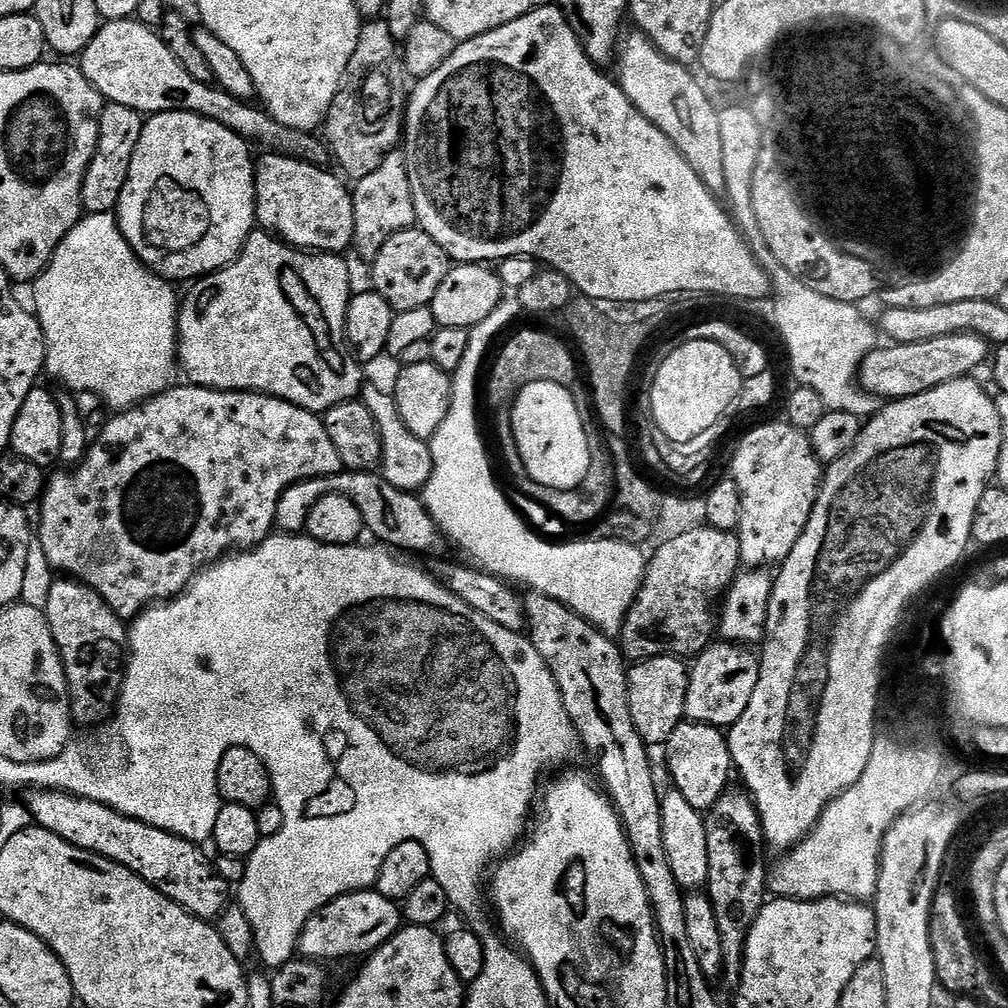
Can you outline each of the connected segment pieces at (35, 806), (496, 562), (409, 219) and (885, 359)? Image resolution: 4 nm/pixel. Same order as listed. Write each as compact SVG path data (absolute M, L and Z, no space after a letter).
M33 789L27 796L24 802L29 817L34 818L33 823L37 827L58 834L64 841L78 845L80 849L98 853L126 866L144 881L154 884L164 897L182 905L200 920L215 921L229 905L230 885L218 875L213 863L207 860L192 840L178 838L168 831L126 818L92 799L48 789Z
M506 296L501 300L498 307L494 309L492 313L483 318L482 322L478 322L470 329L470 346L466 346L466 355L462 358L462 366L458 366L458 370L452 376L452 401L450 402L450 410L446 414L446 418L442 422L442 426L438 426L438 430L432 436L430 441L430 447L432 450L432 477L430 482L426 482L426 486L422 489L422 499L425 508L427 508L429 515L432 516L433 522L436 527L440 529L441 533L445 537L449 536L466 555L469 556L471 563L473 565L479 566L483 571L490 572L494 576L499 576L505 581L511 582L513 585L521 586L520 584L525 584L528 590L532 592L540 592L543 596L549 596L554 598L560 604L565 604L569 610L572 612L577 612L581 618L587 620L588 623L593 624L596 628L600 629L601 632L616 638L619 637L620 627L624 624L624 619L626 614L630 610L630 606L634 602L634 598L638 594L640 589L640 583L644 577L644 570L646 567L646 556L637 545L627 544L621 540L606 540L603 538L595 538L596 540L576 540L573 544L551 544L548 540L543 540L540 536L535 536L530 529L524 525L524 520L515 512L514 509L508 505L508 500L504 497L504 492L502 489L496 485L496 476L492 473L492 464L488 461L488 452L484 449L484 440L480 437L480 428L476 425L476 379L480 376L480 367L484 364L484 355L488 352L488 347L492 344L492 339L495 338L499 332L504 332L512 323L515 322L519 316L523 315L523 308L519 297L516 296Z
M400 150L389 152L388 157L366 178L355 181L351 189L354 206L354 238L352 248L365 262L375 260L376 255L394 238L394 234L417 227L414 210L414 194L410 190L408 168L404 164L404 153Z
M969 332L946 334L946 338L930 338L930 342L892 344L887 347L878 346L865 358L858 377L858 383L865 392L884 402L917 396L926 390L934 390L934 386L971 377L975 368L983 364L985 367L990 356L988 341Z

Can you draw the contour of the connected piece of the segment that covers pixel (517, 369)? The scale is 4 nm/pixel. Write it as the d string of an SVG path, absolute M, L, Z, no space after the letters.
M524 330L516 335L514 335L504 346L504 348L501 350L493 368L492 372L490 374L490 378L488 380L488 396L489 398L496 404L504 404L507 405L508 403L511 403L512 400L515 399L517 393L521 391L526 385L529 385L531 382L542 382L542 381L552 381L557 383L558 385L562 385L564 387L571 387L573 384L577 383L578 376L576 376L576 364L578 368L578 362L576 359L576 362L569 350L569 348L558 338L556 338L552 334L548 334L546 332L542 332L540 330Z

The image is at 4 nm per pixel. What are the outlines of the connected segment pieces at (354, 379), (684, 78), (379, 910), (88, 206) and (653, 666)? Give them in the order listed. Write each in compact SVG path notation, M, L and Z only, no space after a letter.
M254 230L248 235L244 243L244 249L240 251L233 264L227 264L220 272L211 272L209 276L202 276L191 285L188 293L183 293L178 304L178 315L176 318L176 338L178 341L178 364L189 376L191 383L198 388L216 388L220 392L262 392L265 396L276 396L280 400L290 402L299 408L305 408L308 412L323 414L329 408L355 401L361 395L362 385L366 377L363 376L362 365L352 355L344 335L346 326L346 314L348 313L348 302L354 295L352 288L352 276L348 273L348 264L345 257L340 254L313 254L290 244L263 231Z
M643 32L633 33L623 37L614 60L614 76L621 90L647 120L654 122L654 126L674 142L705 186L714 194L723 193L726 174L722 167L722 126L718 126L717 105L712 105L703 86L688 73L691 71L685 65L663 56Z
M375 890L347 892L334 898L306 922L300 935L298 952L310 961L348 960L351 956L367 957L382 947L402 927L399 903Z
M105 103L102 118L98 126L98 146L90 166L86 170L86 178L82 182L82 202L88 214L115 213L116 203L122 194L122 186L126 186L126 174L130 174L130 158L134 158L134 146L138 146L138 138L142 138L145 117L138 110L121 104Z
M655 656L633 663L628 668L630 718L638 734L644 739L645 745L667 745L670 734L674 734L679 724L685 723L684 707L688 693L689 671L689 665L678 656Z

